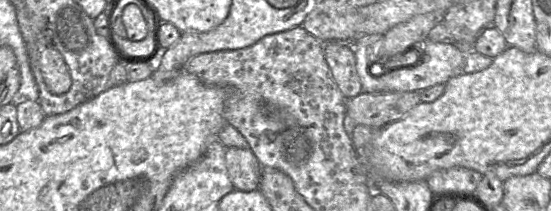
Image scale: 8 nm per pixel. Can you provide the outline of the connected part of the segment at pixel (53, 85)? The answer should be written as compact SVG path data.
M42 45L40 70L50 93L61 95L71 86L68 67L61 54L52 45Z

